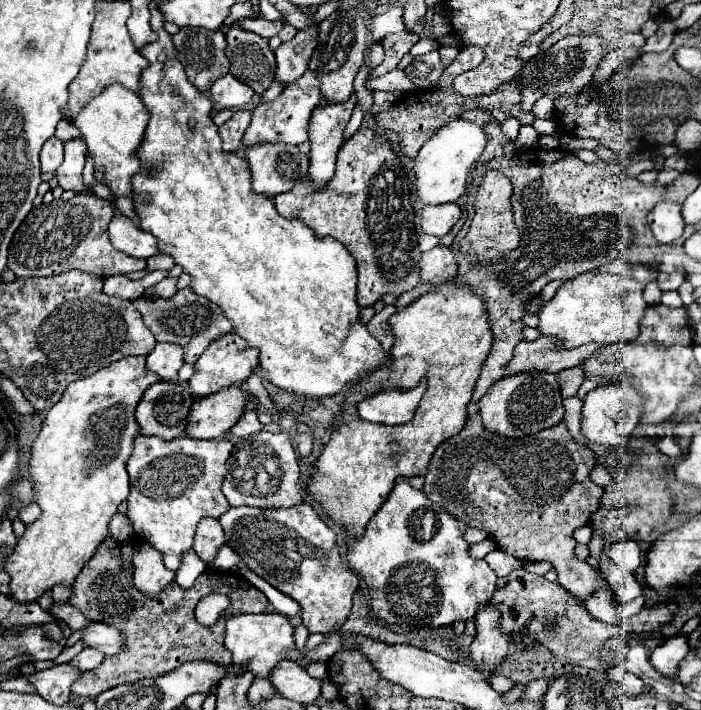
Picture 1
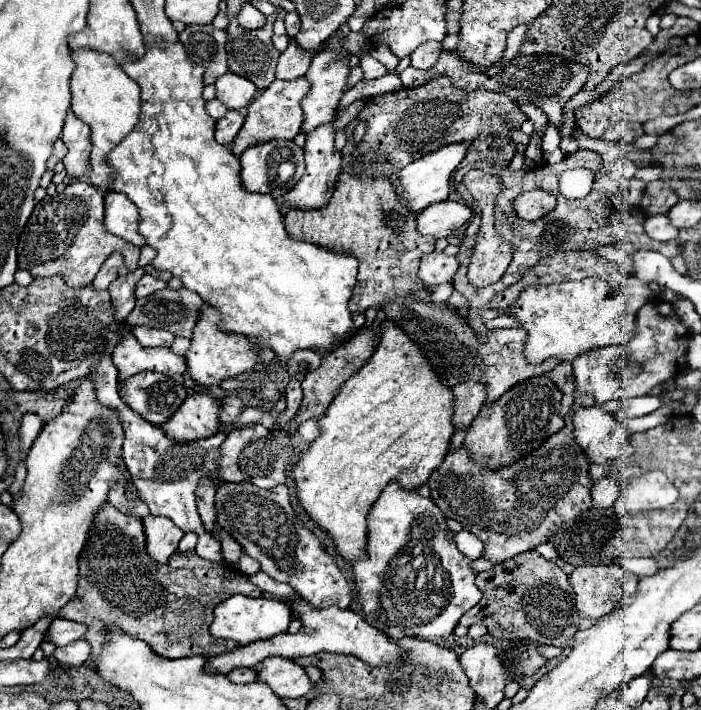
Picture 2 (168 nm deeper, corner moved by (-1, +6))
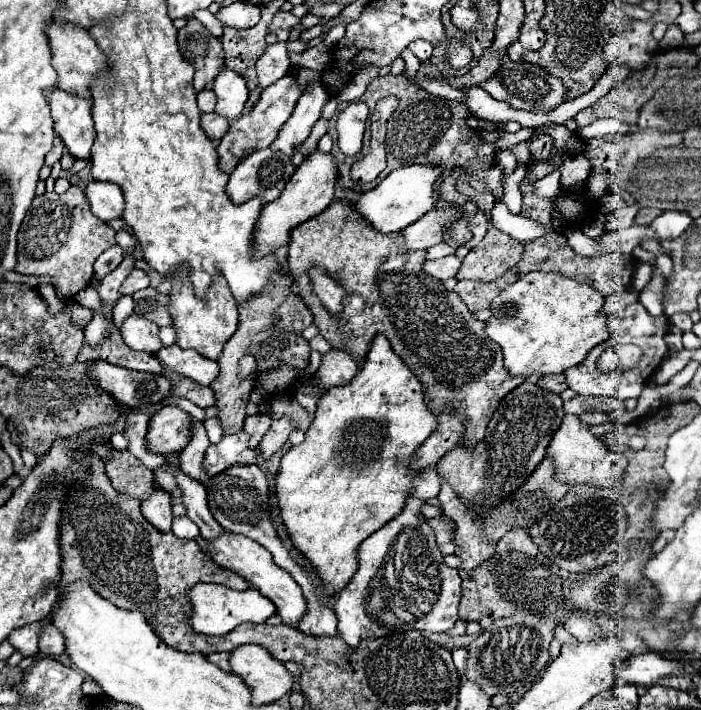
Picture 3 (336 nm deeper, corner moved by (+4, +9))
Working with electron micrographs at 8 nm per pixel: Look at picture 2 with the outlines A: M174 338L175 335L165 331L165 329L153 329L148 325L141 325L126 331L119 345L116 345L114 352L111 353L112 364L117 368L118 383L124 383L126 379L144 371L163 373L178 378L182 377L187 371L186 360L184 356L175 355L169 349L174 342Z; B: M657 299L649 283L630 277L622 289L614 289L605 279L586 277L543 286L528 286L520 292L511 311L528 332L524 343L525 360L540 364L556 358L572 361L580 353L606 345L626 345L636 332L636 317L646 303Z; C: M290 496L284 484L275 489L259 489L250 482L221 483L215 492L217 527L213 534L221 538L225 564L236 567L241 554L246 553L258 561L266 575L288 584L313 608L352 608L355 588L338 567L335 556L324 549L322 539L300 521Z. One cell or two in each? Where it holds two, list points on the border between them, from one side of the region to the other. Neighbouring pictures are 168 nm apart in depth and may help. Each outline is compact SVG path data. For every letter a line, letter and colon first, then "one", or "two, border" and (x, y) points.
A: two, border (129, 329), (135, 339), (144, 347), (164, 346), (168, 348)
B: one
C: two, border (217, 526), (221, 527), (239, 545), (242, 552)

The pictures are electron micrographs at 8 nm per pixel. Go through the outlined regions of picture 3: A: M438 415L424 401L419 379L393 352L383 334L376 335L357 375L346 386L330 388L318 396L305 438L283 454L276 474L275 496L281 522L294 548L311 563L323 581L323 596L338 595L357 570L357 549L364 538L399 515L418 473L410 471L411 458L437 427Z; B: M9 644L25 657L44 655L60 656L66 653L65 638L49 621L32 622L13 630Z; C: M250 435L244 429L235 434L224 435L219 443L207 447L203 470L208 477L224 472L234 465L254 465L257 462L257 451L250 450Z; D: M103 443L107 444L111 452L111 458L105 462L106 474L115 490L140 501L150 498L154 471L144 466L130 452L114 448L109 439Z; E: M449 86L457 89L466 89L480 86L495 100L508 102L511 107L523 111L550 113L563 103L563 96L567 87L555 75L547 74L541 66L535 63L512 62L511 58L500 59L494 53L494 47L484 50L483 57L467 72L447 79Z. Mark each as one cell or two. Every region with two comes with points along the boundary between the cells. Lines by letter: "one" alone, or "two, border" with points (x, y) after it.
A: one
B: two, border (45, 622), (40, 627), (38, 634), (37, 651), (39, 653)
C: one
D: one
E: two, border (501, 59), (498, 68), (492, 76), (479, 85)

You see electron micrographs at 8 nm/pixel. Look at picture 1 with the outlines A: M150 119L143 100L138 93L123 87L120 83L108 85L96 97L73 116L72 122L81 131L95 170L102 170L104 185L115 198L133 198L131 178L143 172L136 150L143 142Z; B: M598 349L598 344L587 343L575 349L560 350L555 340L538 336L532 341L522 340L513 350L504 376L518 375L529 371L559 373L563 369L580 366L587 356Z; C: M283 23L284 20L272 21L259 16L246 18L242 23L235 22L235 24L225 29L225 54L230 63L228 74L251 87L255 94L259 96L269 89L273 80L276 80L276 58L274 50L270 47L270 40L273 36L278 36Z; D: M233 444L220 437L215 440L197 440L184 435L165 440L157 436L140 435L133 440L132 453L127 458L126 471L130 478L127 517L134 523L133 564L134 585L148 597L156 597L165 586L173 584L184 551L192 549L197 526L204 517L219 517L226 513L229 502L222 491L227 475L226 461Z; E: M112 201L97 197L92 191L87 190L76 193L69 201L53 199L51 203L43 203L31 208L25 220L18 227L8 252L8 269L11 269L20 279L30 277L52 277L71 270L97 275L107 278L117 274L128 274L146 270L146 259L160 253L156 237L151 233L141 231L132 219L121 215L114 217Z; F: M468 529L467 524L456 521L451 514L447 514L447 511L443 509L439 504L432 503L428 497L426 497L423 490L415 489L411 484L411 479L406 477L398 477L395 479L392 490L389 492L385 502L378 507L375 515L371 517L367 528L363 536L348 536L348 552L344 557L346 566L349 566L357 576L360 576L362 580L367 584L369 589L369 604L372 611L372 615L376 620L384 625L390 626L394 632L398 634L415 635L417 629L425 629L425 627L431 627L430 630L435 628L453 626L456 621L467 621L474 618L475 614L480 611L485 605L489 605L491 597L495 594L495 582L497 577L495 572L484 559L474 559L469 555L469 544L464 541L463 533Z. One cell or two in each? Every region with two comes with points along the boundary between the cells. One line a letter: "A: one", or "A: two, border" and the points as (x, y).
A: one
B: one
C: two, border (242, 22), (244, 28), (254, 31), (269, 40)
D: two, border (135, 539), (144, 539), (152, 544), (162, 555), (163, 563), (175, 571)
E: two, border (113, 215), (107, 225), (107, 234), (110, 242), (119, 250), (145, 260)
F: one

